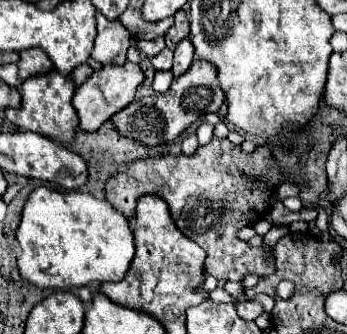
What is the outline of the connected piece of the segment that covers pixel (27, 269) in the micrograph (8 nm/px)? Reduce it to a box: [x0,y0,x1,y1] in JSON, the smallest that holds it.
[16,189,134,289]

